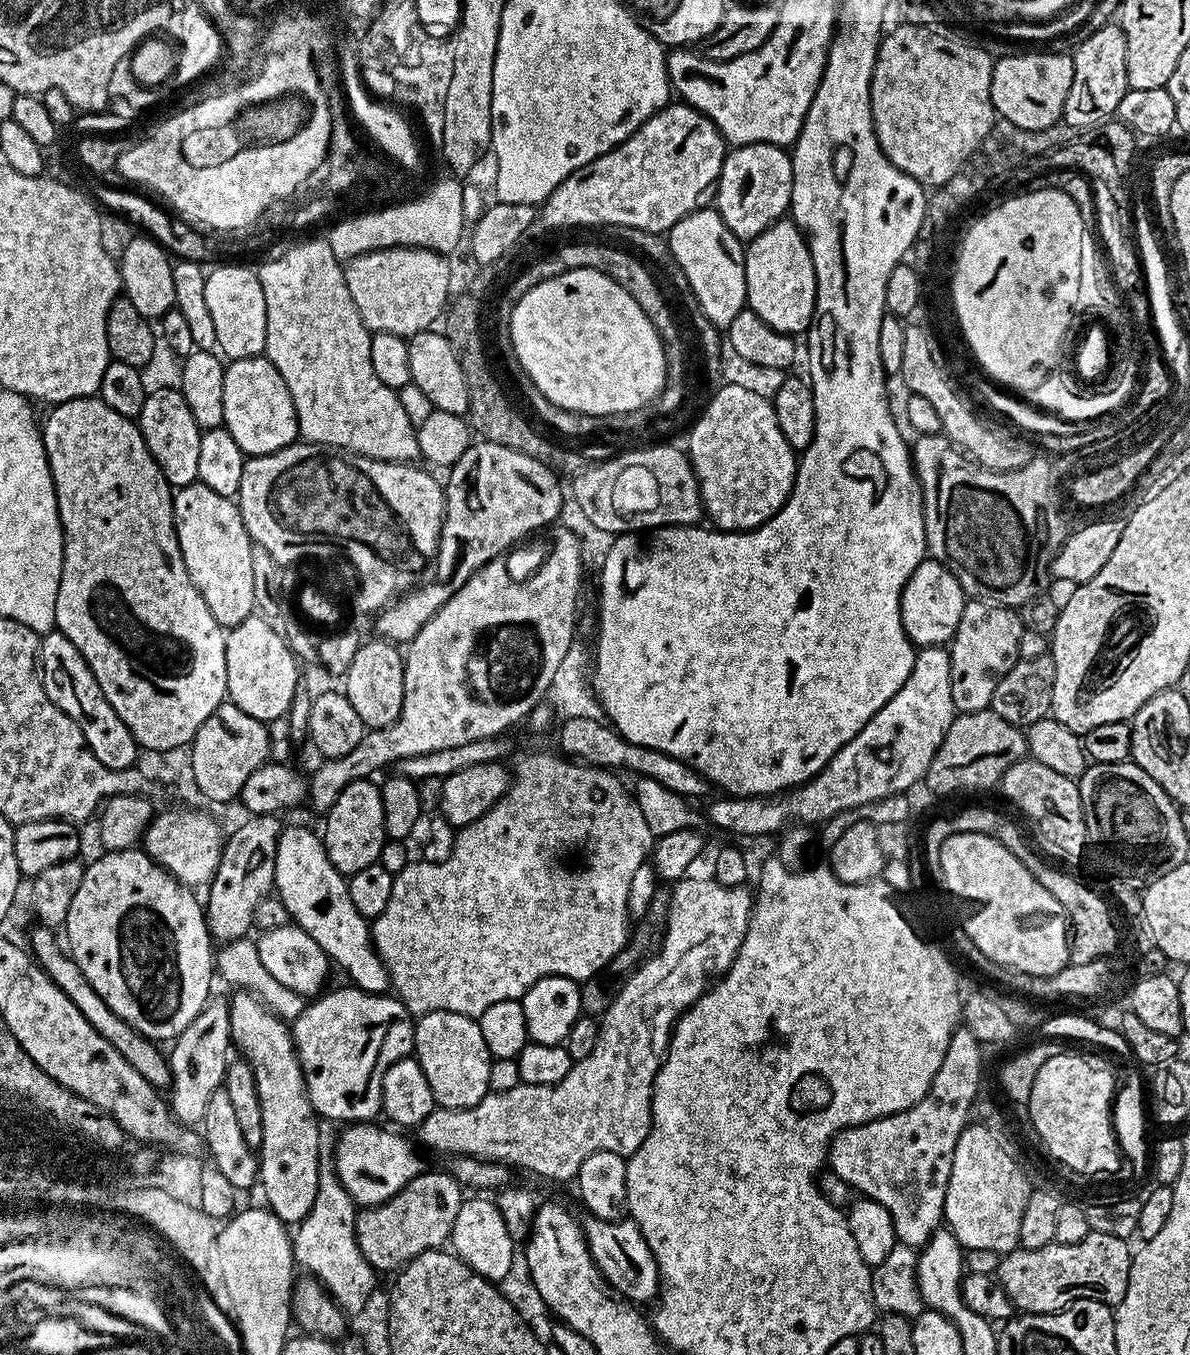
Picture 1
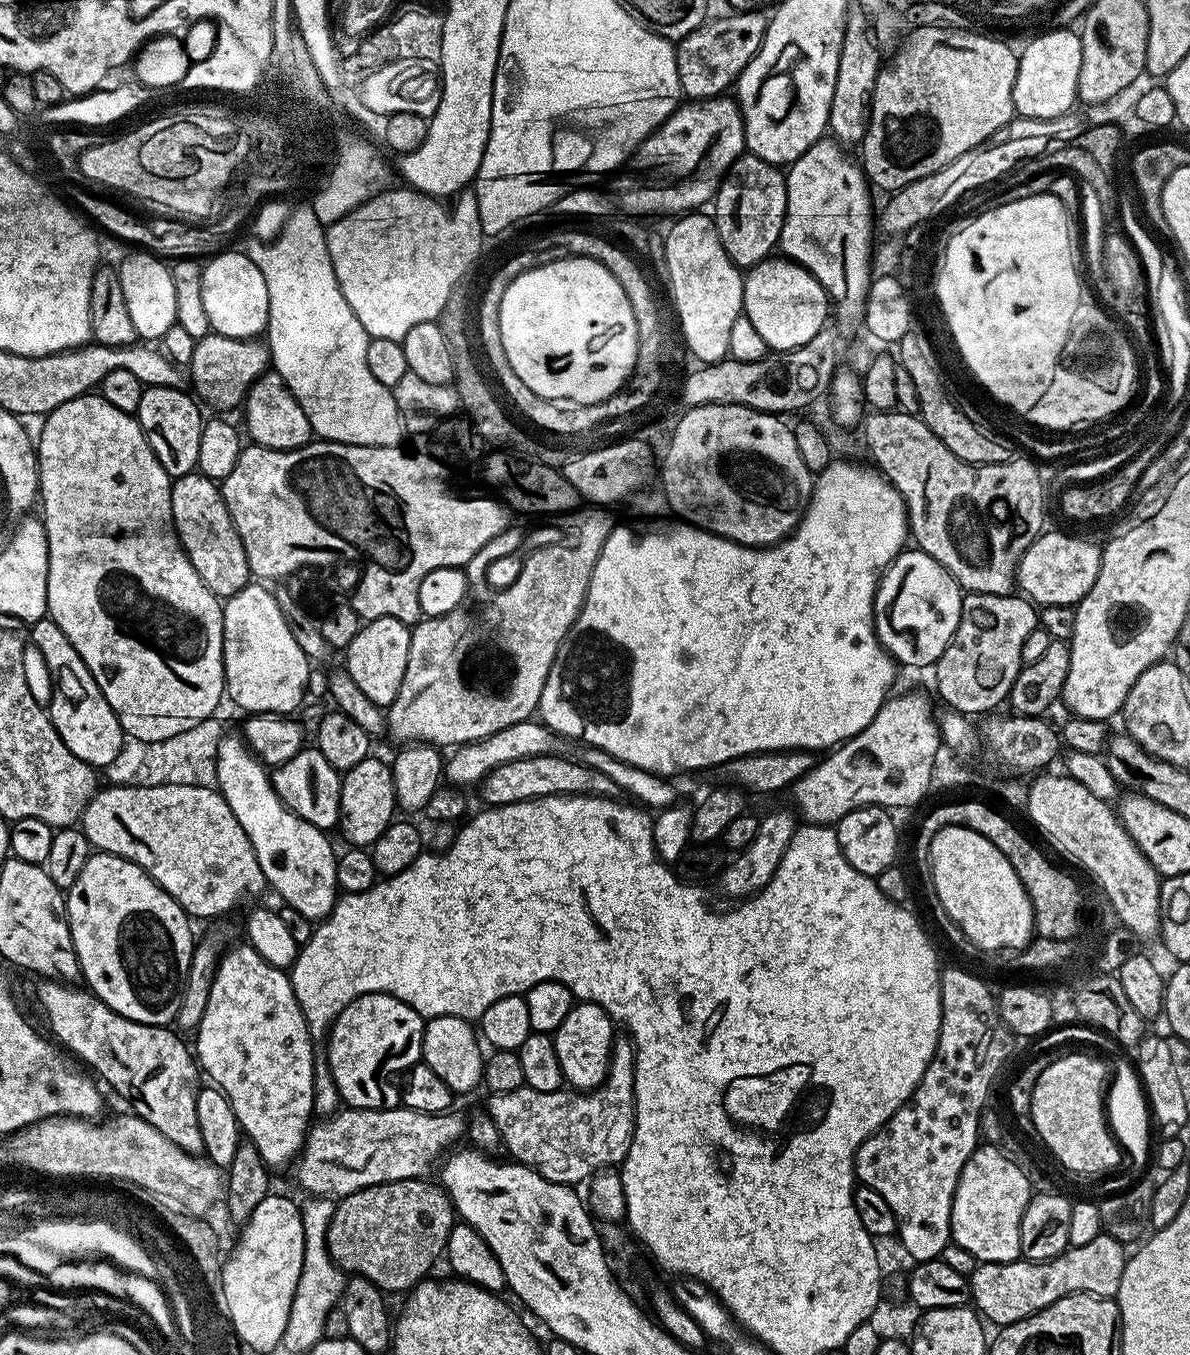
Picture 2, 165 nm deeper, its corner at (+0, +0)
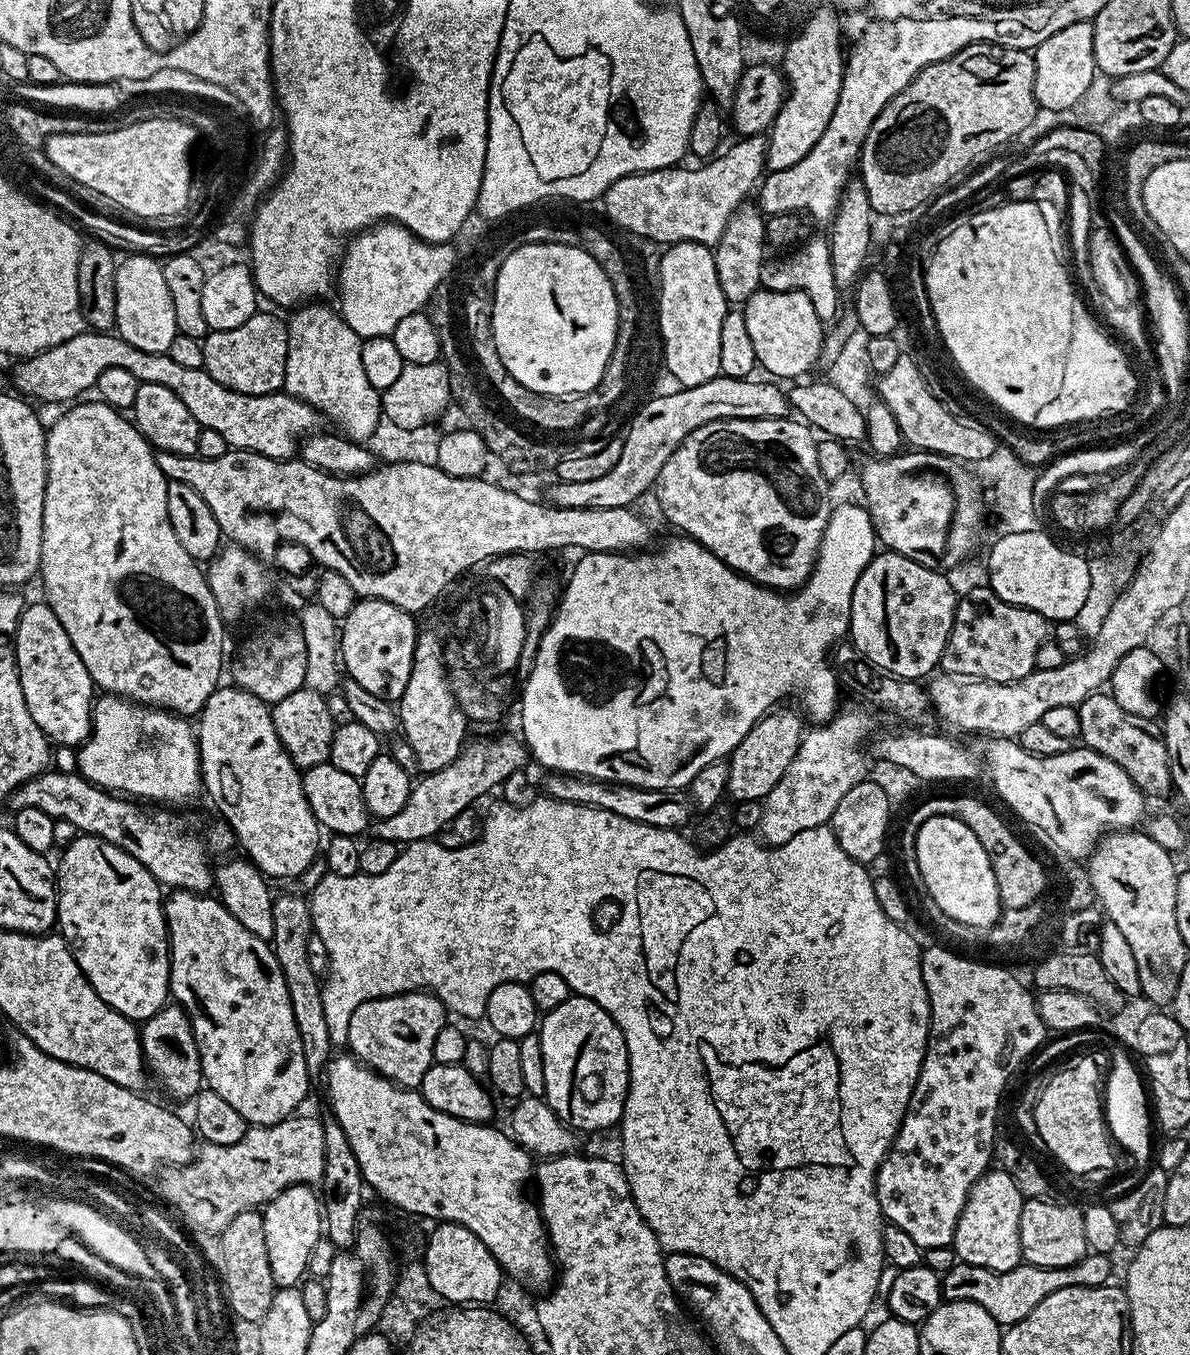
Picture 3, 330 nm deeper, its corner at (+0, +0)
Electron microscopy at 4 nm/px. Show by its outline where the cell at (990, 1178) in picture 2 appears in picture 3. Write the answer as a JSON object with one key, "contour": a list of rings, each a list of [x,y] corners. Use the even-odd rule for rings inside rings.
{"contour":[[[989,1170],[974,1182],[970,1194],[966,1198],[966,1206],[958,1218],[956,1233],[952,1239],[951,1247],[956,1251],[959,1263],[982,1266],[986,1270],[1005,1272],[1022,1262],[1020,1255],[1020,1219],[1022,1218],[1022,1206],[1026,1197],[1018,1190],[1014,1178],[1003,1170]]]}

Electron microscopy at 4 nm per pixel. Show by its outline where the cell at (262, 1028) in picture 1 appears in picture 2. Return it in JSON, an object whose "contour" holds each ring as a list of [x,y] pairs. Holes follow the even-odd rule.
{"contour":[[[243,946],[244,948],[236,948],[225,951],[220,958],[220,965],[214,974],[214,984],[210,986],[210,998],[206,1002],[206,1014],[202,1014],[202,1022],[200,1027],[195,1029],[196,1044],[194,1043],[194,1055],[198,1061],[199,1067],[202,1069],[203,1075],[208,1076],[213,1085],[219,1088],[221,1092],[228,1095],[230,1106],[234,1110],[234,1114],[240,1123],[240,1131],[258,1150],[260,1157],[264,1159],[264,1163],[269,1169],[276,1170],[283,1164],[291,1165],[296,1157],[300,1154],[300,1149],[304,1147],[304,1138],[308,1134],[310,1121],[313,1119],[312,1110],[312,1066],[314,1057],[312,1057],[312,1047],[314,1041],[308,1027],[304,1021],[302,1010],[298,1006],[298,998],[292,989],[292,982],[289,973],[283,968],[275,968],[270,966],[270,962],[266,962],[266,958],[262,958],[262,954],[258,954],[251,946]]]}

